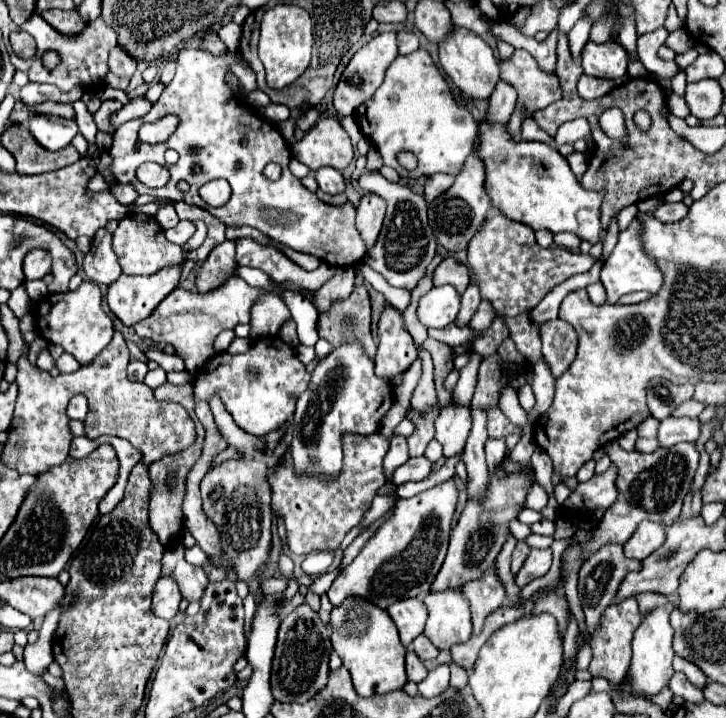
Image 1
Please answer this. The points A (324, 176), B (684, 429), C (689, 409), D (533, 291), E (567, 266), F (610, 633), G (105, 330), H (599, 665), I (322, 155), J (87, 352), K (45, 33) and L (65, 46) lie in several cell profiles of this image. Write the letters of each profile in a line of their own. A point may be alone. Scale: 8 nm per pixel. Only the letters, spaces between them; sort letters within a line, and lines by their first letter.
A
B
C
D E
F H
G J
I
K L

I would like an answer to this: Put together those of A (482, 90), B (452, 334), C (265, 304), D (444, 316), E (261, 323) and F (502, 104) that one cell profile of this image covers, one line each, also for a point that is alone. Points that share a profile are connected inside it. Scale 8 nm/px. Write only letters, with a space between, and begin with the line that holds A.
A
B
C E
D
F

